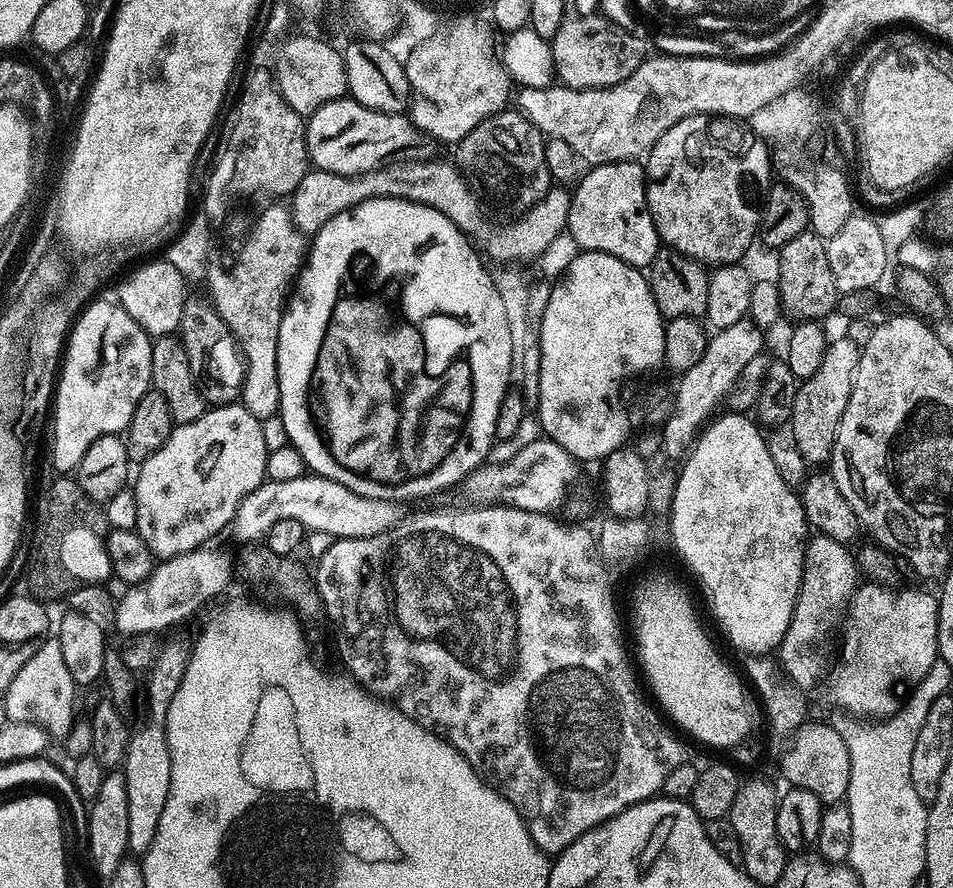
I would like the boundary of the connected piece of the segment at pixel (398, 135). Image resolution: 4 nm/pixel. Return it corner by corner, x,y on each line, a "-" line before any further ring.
351,98
326,102
326,106
319,108
313,116
307,117
304,126
304,137
308,143
309,161
319,171
333,172
343,176
362,176
367,172
377,171
389,162
427,160
433,155
432,147
434,147
432,137
417,128
407,115
370,110

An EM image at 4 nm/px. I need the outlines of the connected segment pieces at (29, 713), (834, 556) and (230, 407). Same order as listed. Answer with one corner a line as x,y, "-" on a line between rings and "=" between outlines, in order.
49,638
42,646
38,646
34,658
30,658
30,662
26,662
22,670
18,670
14,682
10,682
2,698
6,702
6,714
9,720
37,724
49,737
64,738
74,723
72,711
76,708
76,692
78,686
74,678
70,678
70,670
62,659
59,639
=
813,535
808,543
804,545
804,569
802,570
802,582
800,583
800,593
794,606
794,614
786,634
782,638
778,649
778,661
784,674
792,680
796,687
809,690
819,682
824,676
824,656
820,651
828,644
828,623
832,620
832,615
836,612
836,604
840,604
849,599
858,588
858,560
850,553
849,545
842,542
834,542
834,538
=
235,402
220,407
209,407
202,414
202,418
198,418
194,422
176,424
172,429
170,438
166,438
163,446
154,454
150,454
150,458
139,461
138,468
140,468
140,473
137,476
135,473
134,476
134,491
136,493
136,501
138,502
138,522
136,523
135,530
145,540
146,546
152,551
152,555
160,560
169,560
178,554
193,552
196,548
205,547
211,541
208,540
211,536
218,535
223,528
227,529
236,516
236,511
242,502
242,498
246,498
246,494
250,494
258,485
264,483
267,477
268,455
266,441
262,438
262,422
258,418
254,418
254,414
250,414
250,410
246,410
243,403

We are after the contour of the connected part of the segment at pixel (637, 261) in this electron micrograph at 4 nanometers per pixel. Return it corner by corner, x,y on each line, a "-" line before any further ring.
619,160
589,167
572,192
566,232
572,235
577,249
610,254
632,268
644,270
651,266
662,251
662,241
648,212
645,165

